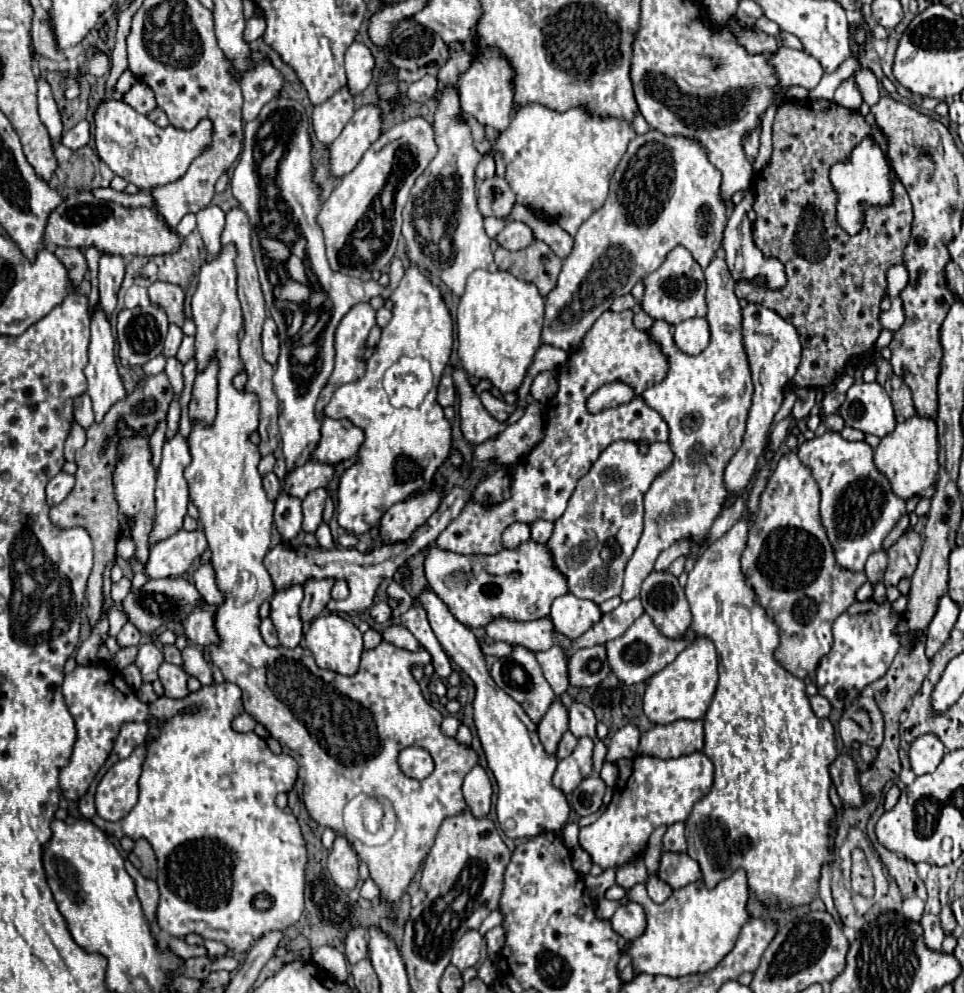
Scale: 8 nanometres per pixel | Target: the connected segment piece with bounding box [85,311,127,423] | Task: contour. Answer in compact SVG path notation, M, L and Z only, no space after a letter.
M97 311L91 317L91 345L89 345L89 365L85 367L85 377L89 383L89 397L93 401L93 411L95 411L95 421L101 423L103 415L111 409L111 405L115 405L117 401L127 397L127 391L123 387L123 381L119 377L115 359L113 359L113 335L111 335L111 325L105 319L105 315L101 311Z

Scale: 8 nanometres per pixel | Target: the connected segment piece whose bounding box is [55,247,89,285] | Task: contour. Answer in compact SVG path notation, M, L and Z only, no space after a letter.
M57 247L55 249L55 255L61 259L61 263L67 267L69 271L69 277L75 285L81 283L83 275L87 273L87 259L85 259L85 253L81 249L65 249L65 247Z

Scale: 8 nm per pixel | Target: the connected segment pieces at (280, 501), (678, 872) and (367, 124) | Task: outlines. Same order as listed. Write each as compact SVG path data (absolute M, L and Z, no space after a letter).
M279 495L275 501L275 525L285 541L291 541L301 531L301 501L289 495Z
M663 851L657 875L671 889L681 889L701 877L701 865L693 857L689 857L689 853Z
M375 105L355 111L341 135L329 145L329 173L333 179L343 179L361 161L363 153L377 141L381 133L381 113Z

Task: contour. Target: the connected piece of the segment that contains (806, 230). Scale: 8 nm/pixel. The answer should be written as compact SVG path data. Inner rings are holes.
M793 99L793 101L785 101L783 105L779 105L777 109L777 115L775 115L775 123L773 123L773 153L771 153L771 161L767 163L765 169L761 169L759 173L755 173L753 181L751 181L751 191L755 195L755 203L753 203L753 209L757 213L757 221L753 223L753 239L755 239L755 245L765 253L765 255L773 255L773 257L779 257L783 263L785 263L785 269L787 269L787 287L781 291L781 293L765 293L765 291L755 291L753 285L741 285L741 281L737 283L735 287L735 293L739 299L747 299L749 303L757 303L757 293L759 293L759 303L761 305L767 305L769 309L777 311L785 321L793 323L799 337L801 337L801 345L803 345L803 355L801 355L801 365L797 369L797 377L793 377L793 385L795 387L825 387L829 385L839 371L843 371L843 367L849 365L849 361L853 357L863 357L861 359L861 369L865 369L867 365L875 365L877 367L877 383L887 391L887 395L891 397L893 401L893 409L895 409L895 415L897 415L897 421L905 421L909 417L915 415L915 407L913 407L913 399L911 399L911 389L903 383L901 377L897 377L891 369L891 363L887 359L881 357L881 353L875 349L875 341L879 337L879 333L883 331L883 325L879 321L879 315L881 315L881 301L883 297L887 295L887 269L893 267L893 265L901 265L903 263L903 251L911 239L911 227L913 227L913 205L909 201L909 195L905 191L905 187L897 181L897 185L893 187L895 191L895 201L893 205L885 207L885 209L869 209L867 217L865 217L865 229L857 235L857 237L849 237L839 225L837 225L837 219L835 219L835 201L837 201L837 195L831 187L831 181L829 181L829 169L833 165L833 161L843 161L845 157L849 157L853 145L857 145L857 141L861 141L861 137L869 135L869 125L865 125L863 121L863 115L859 111L851 111L847 107L841 107L833 101L825 101L825 99Z

